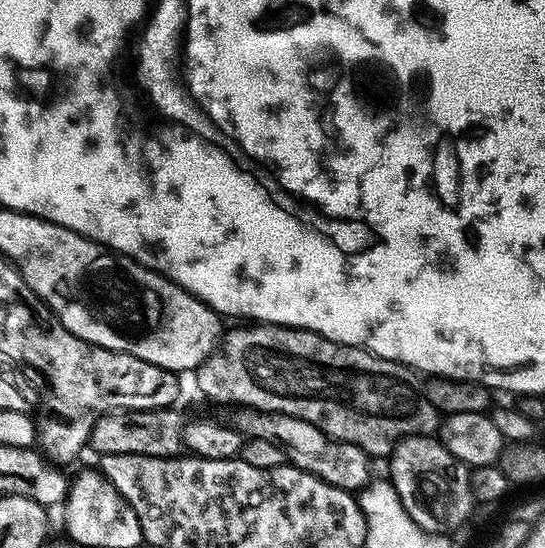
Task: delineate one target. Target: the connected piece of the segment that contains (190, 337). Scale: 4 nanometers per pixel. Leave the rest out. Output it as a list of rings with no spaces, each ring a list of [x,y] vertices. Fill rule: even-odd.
[[[41,216],[32,219],[32,256],[9,256],[6,259],[20,272],[26,286],[30,286],[30,290],[34,290],[34,294],[38,294],[38,298],[42,298],[48,309],[56,314],[66,330],[94,346],[134,354],[134,358],[142,358],[142,362],[179,373],[199,368],[221,339],[222,317],[209,304],[203,304],[197,296],[145,264],[113,252],[108,245],[86,238],[72,228],[43,220]]]

